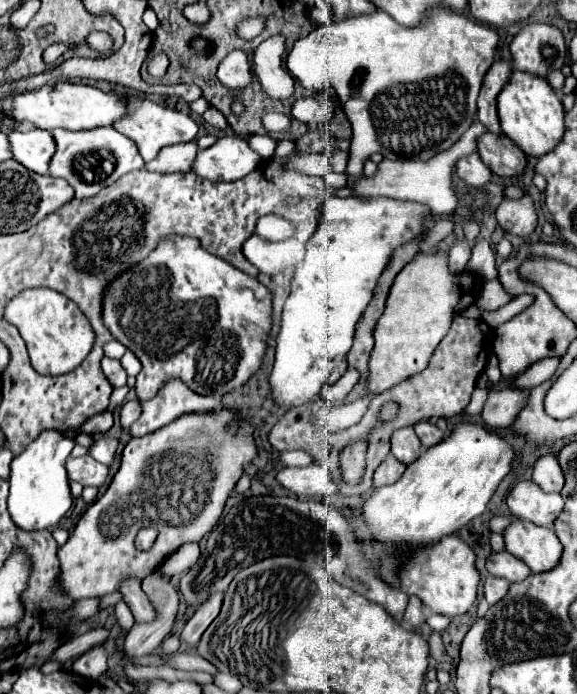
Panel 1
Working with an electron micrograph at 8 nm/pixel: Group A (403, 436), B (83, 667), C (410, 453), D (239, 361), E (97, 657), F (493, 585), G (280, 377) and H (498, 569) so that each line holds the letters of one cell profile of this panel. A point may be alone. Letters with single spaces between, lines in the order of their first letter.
A C
B E
D
F
G
H

